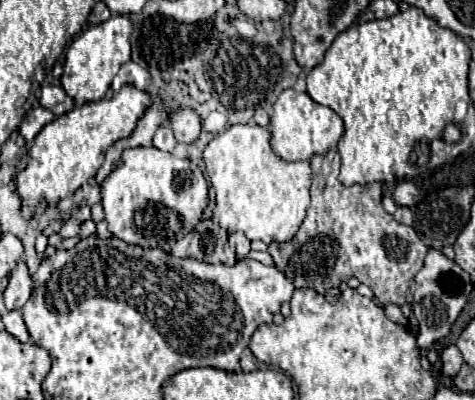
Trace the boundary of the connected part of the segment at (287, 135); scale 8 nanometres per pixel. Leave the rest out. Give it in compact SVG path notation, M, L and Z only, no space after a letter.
M284 89L274 103L274 113L270 117L272 149L284 161L304 161L316 153L326 153L336 147L344 133L342 119L330 109L310 99L308 93L298 93L294 89Z

